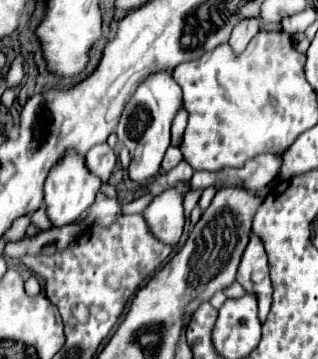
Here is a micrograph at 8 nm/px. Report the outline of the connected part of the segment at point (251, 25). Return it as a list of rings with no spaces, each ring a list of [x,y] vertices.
[[[245,18],[233,28],[229,38],[229,46],[233,48],[233,52],[240,54],[245,50],[253,36],[259,32],[259,24],[261,24],[259,18]]]

